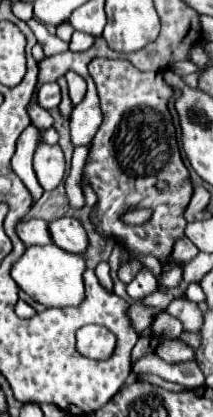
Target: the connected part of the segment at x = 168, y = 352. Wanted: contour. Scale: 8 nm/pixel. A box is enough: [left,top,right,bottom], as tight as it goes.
[156,341,196,363]

